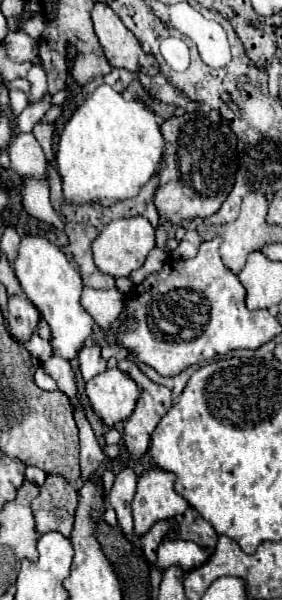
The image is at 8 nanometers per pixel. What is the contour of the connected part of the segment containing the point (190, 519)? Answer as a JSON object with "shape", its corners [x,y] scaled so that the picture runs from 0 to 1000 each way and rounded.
{"shape":[[[667,847],[645,870],[638,870],[638,880],[631,887],[596,887],[589,897],[652,897],[652,900],[681,900],[695,903],[702,910],[745,917],[766,910],[773,903],[773,890],[766,883],[688,850],[688,847]]]}

